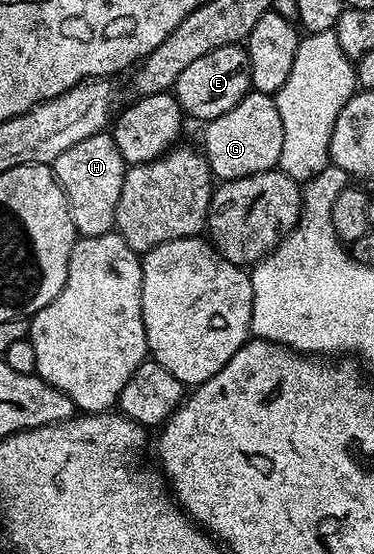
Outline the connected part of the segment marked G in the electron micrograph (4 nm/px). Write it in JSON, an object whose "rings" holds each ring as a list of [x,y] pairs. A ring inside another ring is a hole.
{"rings":[[[250,90],[239,105],[206,124],[203,154],[214,178],[225,182],[255,173],[274,170],[283,151],[283,123],[276,100],[267,94]]]}

